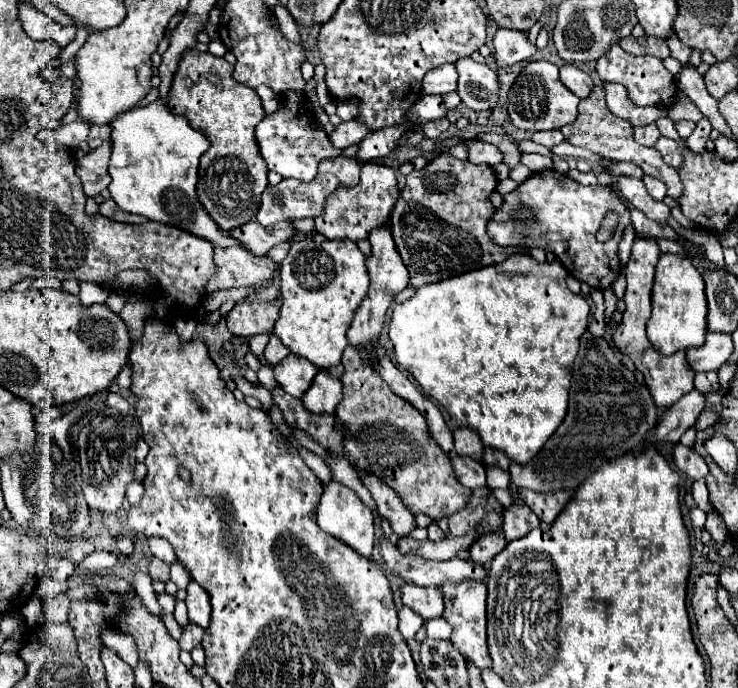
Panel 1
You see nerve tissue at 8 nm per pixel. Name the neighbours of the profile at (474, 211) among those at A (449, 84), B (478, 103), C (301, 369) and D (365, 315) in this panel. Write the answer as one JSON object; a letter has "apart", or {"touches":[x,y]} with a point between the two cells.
{"A":"apart","B":"apart","C":"apart","D":{"touches":[398,252]}}

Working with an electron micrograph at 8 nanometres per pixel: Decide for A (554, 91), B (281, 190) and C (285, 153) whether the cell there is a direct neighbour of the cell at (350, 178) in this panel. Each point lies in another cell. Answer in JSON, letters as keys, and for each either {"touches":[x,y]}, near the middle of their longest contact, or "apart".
{"A":"apart","B":{"touches":[333,174]},"C":{"touches":[326,158]}}

